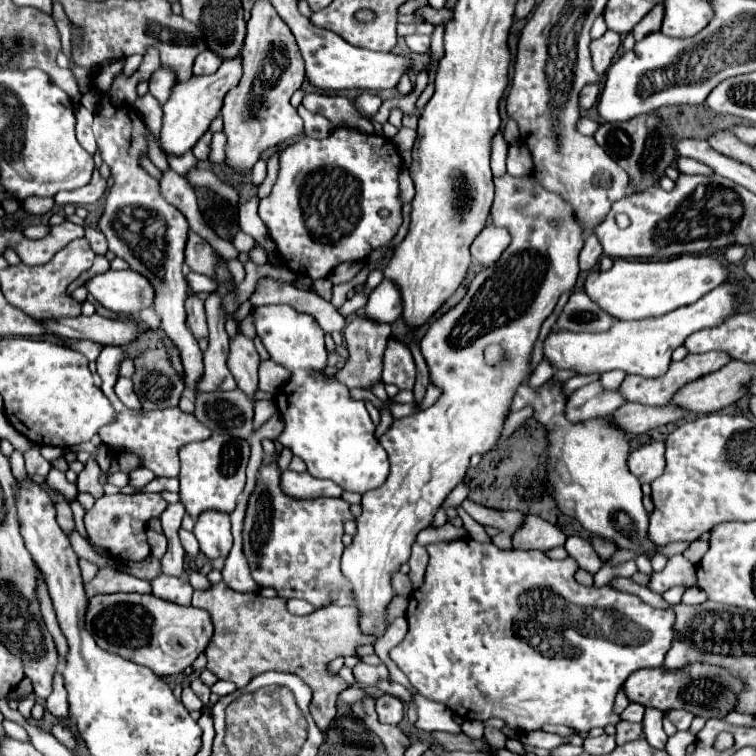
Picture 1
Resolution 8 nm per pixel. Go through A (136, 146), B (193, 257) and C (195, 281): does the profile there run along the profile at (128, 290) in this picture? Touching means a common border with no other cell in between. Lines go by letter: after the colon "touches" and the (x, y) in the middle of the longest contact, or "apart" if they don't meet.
A: touches (148, 280)
B: apart
C: apart

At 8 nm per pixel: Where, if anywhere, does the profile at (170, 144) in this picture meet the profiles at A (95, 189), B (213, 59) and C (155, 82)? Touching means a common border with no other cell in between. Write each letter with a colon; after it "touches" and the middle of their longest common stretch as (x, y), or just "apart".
A: apart
B: touches (210, 73)
C: touches (170, 95)

